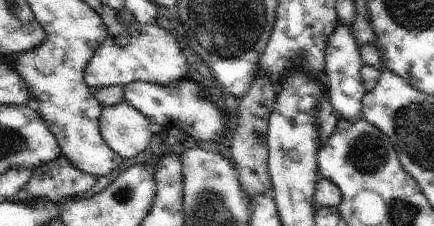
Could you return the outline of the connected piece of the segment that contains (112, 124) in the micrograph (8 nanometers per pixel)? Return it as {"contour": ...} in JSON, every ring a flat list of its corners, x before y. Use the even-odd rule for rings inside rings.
{"contour":[[125,100,104,107,99,124,107,146,125,160,143,152,154,131,150,120]]}

